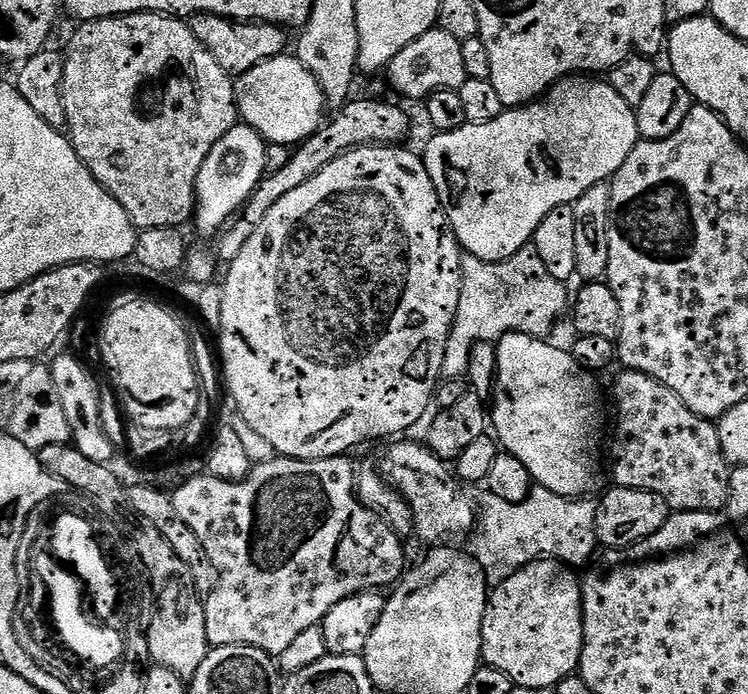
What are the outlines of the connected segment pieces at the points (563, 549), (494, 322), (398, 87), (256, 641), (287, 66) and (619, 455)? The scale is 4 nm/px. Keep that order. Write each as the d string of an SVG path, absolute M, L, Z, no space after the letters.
M539 486L533 487L528 497L517 504L507 504L491 494L485 497L478 504L476 523L466 548L472 559L480 563L489 585L502 583L507 576L535 560L558 560L569 566L587 565L587 560L598 549L595 499L559 496Z
M529 246L518 254L514 254L510 258L505 260L479 260L473 256L464 254L460 257L460 297L458 298L458 314L454 318L454 326L452 327L452 333L450 338L446 342L446 354L442 358L442 370L440 371L441 377L444 380L464 380L468 374L468 367L470 366L470 354L474 350L476 344L487 344L489 342L498 342L503 336L510 334L511 332L521 332L527 336L538 336L541 338L551 337L552 327L559 322L560 319L565 319L566 313L570 308L570 292L568 296L569 285L563 280L558 278L550 278L550 270L546 270L546 266L542 262L542 258L538 258L536 249Z
M439 26L431 28L422 38L414 38L406 50L402 50L387 66L386 77L396 92L401 92L408 100L427 101L438 91L459 90L469 79L465 59L462 58L462 44L458 38L446 34Z
M347 455L334 458L322 458L321 460L290 460L287 458L275 458L267 463L253 463L248 471L248 477L244 480L223 480L217 476L201 474L193 478L185 479L179 488L171 493L174 502L174 510L178 510L182 522L194 530L198 542L202 542L202 550L206 559L212 563L214 583L211 592L207 593L204 613L206 614L206 638L212 648L222 646L254 646L263 652L269 652L273 658L278 658L290 647L290 642L302 634L302 630L310 630L317 627L323 621L326 614L338 602L350 598L359 592L371 592L373 590L388 590L403 577L406 571L404 564L404 548L400 545L401 537L394 529L384 524L383 521L364 508L357 500L357 465L348 461Z
M295 55L275 56L254 70L235 77L236 111L239 119L249 124L268 144L298 146L326 123L326 101L318 78L302 66Z
M621 371L612 396L616 399L616 433L612 436L612 481L618 488L646 490L658 494L669 509L677 512L718 512L728 506L730 474L732 468L724 456L719 427L713 421L702 418L670 390L654 378L641 372Z

